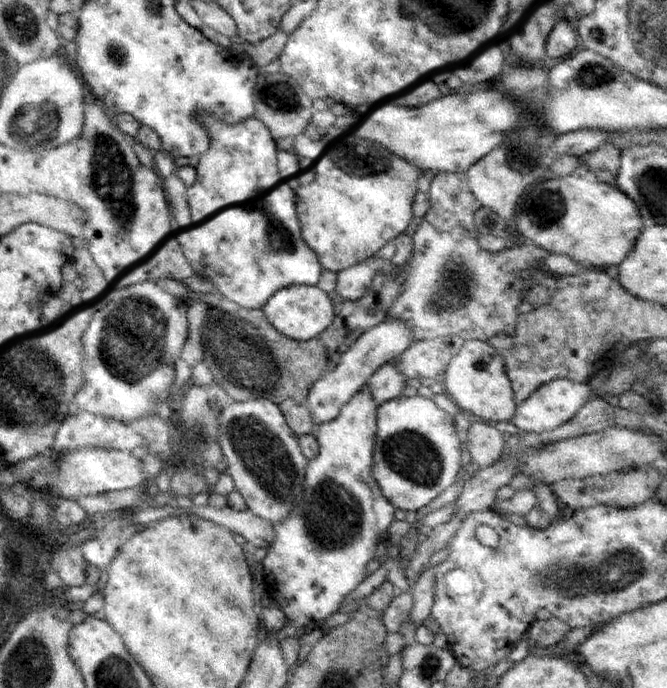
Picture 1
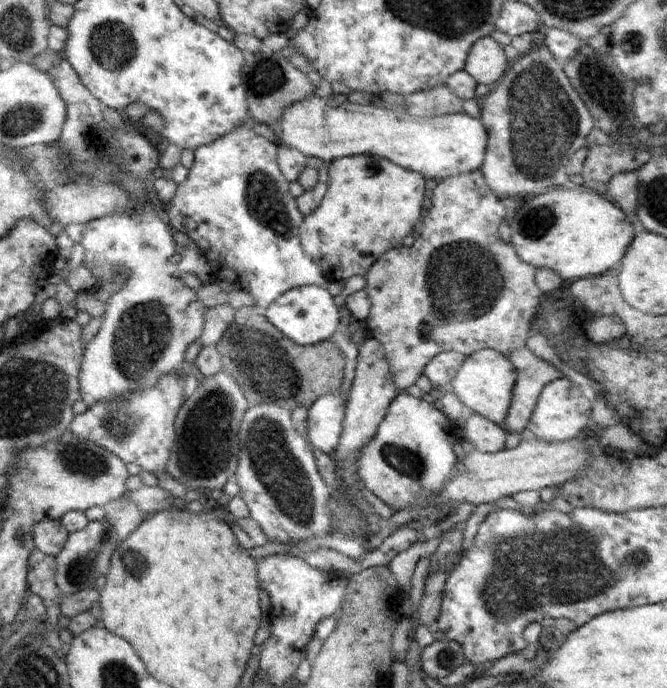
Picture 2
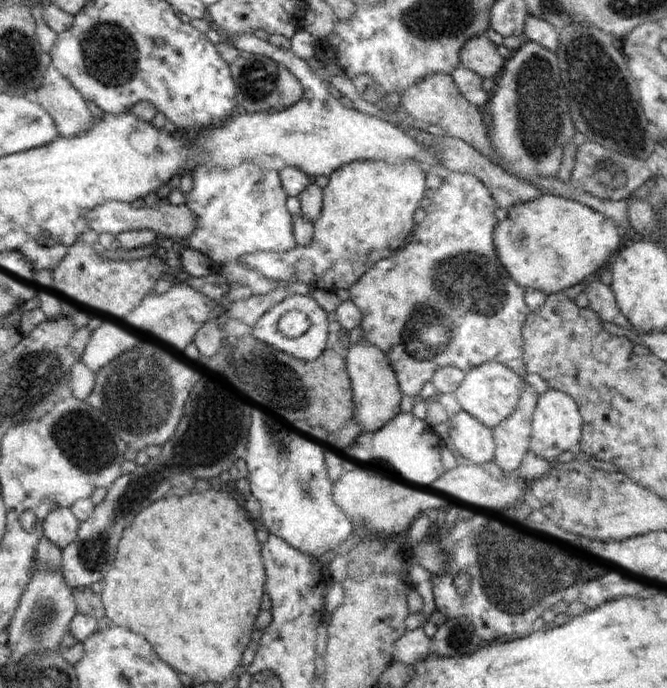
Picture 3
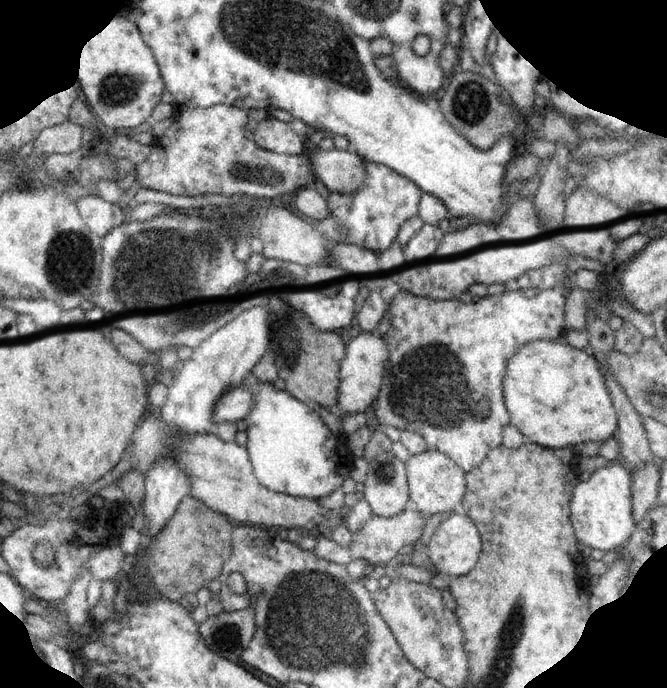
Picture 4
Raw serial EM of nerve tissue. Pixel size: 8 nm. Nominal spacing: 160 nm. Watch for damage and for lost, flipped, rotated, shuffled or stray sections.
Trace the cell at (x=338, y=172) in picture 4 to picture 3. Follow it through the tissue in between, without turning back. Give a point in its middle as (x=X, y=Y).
(x=177, y=223)

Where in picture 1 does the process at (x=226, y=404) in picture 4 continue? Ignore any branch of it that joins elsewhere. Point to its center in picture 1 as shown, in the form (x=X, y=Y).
(x=387, y=342)

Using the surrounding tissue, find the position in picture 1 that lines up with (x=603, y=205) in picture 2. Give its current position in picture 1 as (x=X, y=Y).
(x=598, y=197)

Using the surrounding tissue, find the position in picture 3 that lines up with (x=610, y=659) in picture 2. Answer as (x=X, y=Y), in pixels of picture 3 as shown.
(x=616, y=647)

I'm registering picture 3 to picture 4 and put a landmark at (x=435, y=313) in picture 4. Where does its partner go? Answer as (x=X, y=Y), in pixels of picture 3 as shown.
(x=393, y=270)

